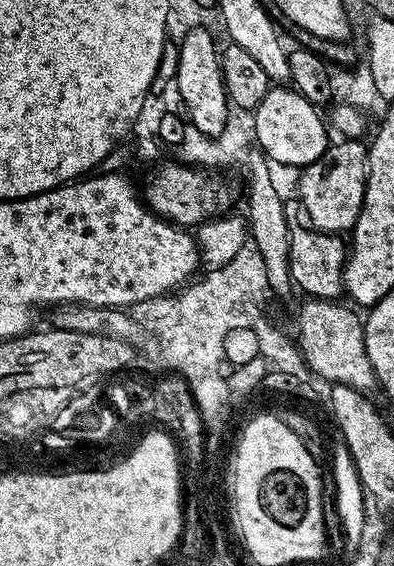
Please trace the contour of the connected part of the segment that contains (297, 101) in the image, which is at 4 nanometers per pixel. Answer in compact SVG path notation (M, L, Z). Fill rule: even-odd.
M274 85L263 96L255 111L256 145L271 161L291 164L300 168L310 166L330 145L325 135L326 123L319 115L318 107L312 106L301 94L288 85Z

